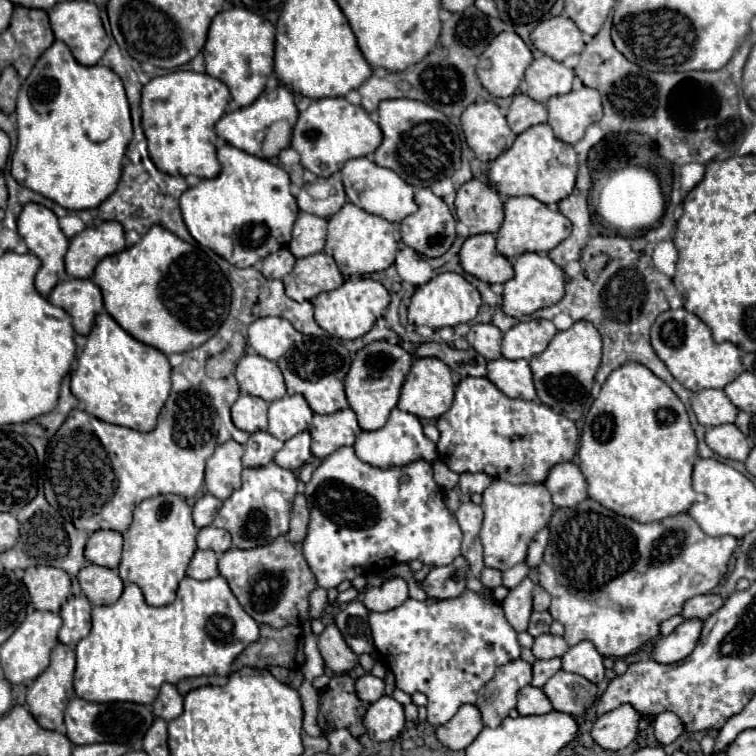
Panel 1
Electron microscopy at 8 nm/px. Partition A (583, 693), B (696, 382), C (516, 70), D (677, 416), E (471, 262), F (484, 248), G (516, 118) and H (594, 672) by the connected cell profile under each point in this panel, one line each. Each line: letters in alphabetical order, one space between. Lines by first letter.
A
B
C
D
E F
G
H

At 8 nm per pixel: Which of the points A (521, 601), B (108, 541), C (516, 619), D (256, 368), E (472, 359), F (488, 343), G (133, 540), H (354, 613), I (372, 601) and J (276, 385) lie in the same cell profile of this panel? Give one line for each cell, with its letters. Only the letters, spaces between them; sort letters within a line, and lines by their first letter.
A C
B
D J
E
F
G
H
I

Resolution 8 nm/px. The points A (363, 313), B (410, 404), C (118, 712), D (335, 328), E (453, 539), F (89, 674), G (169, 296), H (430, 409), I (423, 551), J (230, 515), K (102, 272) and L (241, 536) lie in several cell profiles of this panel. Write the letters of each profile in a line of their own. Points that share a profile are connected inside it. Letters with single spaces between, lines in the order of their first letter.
A D
B H
C
E I
F
G K
J L

